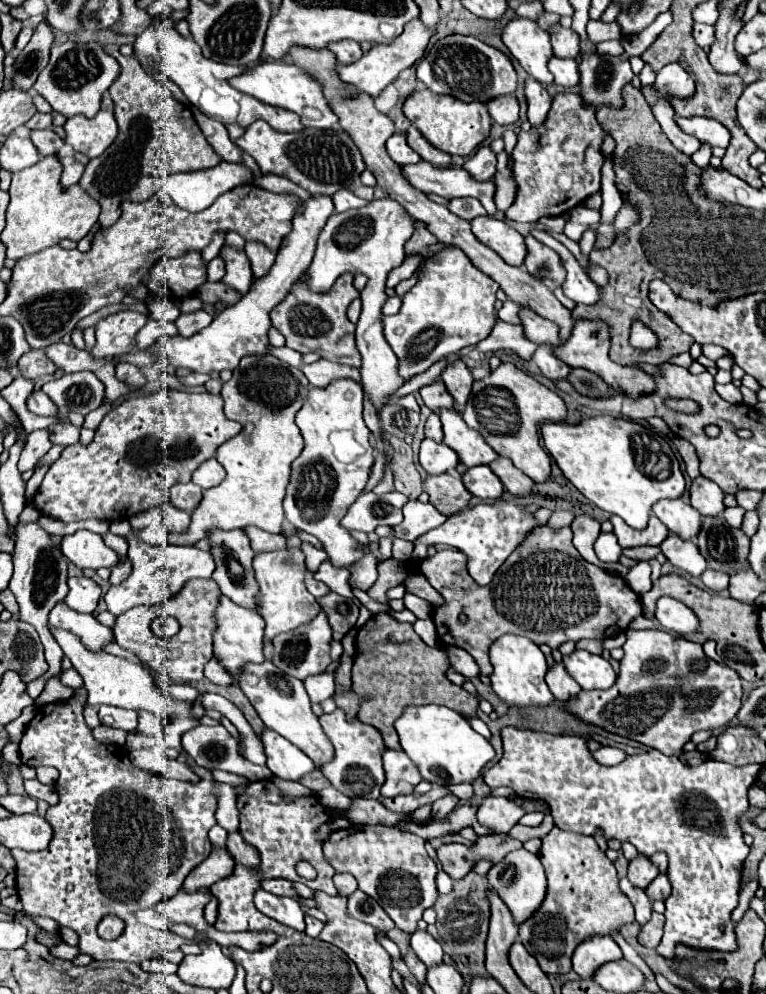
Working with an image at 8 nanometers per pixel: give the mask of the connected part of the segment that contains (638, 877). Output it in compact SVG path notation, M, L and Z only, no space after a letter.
M638 854L636 858L630 860L628 866L628 880L638 886L638 888L646 888L656 876L658 876L658 866L644 854Z

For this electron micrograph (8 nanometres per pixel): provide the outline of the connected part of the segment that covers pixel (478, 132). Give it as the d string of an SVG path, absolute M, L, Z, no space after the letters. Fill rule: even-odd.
M420 90L408 96L404 102L404 114L406 118L422 132L422 136L434 144L434 148L444 150L448 154L458 154L458 156L470 156L482 140L490 134L492 120L486 112L486 106L482 102L460 102L454 100L452 96L442 96L434 94L430 90Z

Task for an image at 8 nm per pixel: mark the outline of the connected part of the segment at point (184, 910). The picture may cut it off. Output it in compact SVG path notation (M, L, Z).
M200 888L196 892L184 892L180 890L174 898L164 900L158 904L158 912L174 922L190 924L198 930L198 934L206 934L210 940L218 942L220 946L230 946L230 940L226 940L224 932L218 932L204 920L204 906L210 902L208 888Z

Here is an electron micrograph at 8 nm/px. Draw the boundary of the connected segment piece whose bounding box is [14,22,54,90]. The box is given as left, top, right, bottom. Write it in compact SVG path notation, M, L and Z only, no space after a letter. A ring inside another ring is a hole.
M48 22L36 26L30 44L16 58L16 76L14 86L30 90L38 74L46 68L50 60L50 50L54 46L54 32Z

